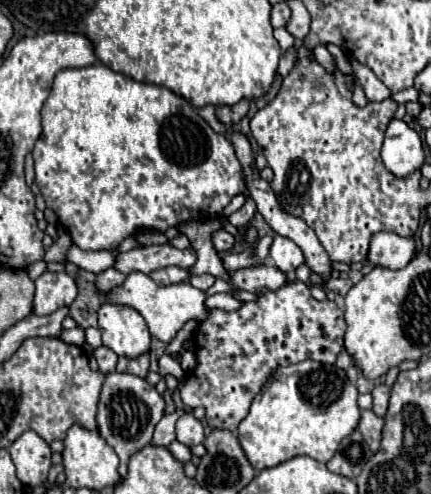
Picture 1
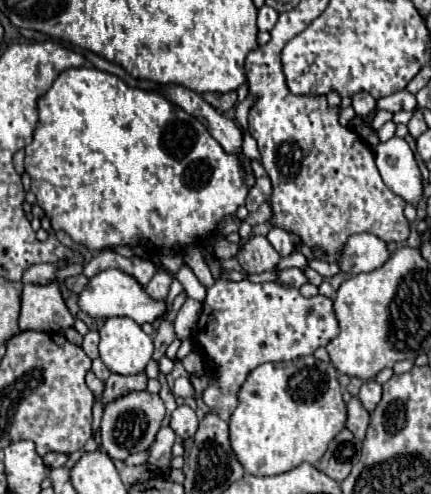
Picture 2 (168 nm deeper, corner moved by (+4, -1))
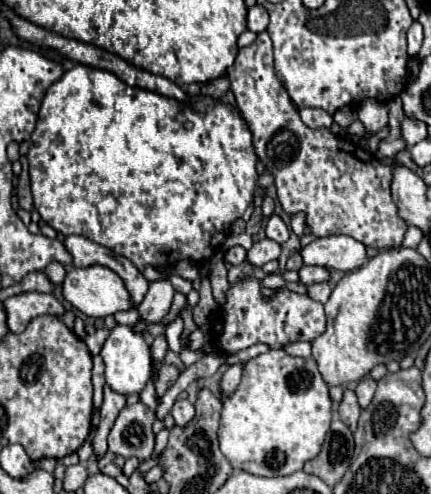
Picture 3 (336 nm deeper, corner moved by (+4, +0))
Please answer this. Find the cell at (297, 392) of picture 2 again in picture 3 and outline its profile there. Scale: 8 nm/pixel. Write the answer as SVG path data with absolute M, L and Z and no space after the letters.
M283 349L267 351L243 365L243 377L235 393L223 403L221 427L219 427L219 447L229 459L233 469L247 471L261 477L291 475L301 471L303 465L317 457L329 431L333 417L333 401L329 397L329 387L317 369L313 357L301 359L285 353Z

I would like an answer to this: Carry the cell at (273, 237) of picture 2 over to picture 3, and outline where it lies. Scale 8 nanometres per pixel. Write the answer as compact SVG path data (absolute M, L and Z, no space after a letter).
M271 215L271 217L267 219L265 233L267 233L269 239L277 241L279 245L283 245L283 243L289 239L289 229L287 229L287 225L283 223L283 219L277 217L277 215Z

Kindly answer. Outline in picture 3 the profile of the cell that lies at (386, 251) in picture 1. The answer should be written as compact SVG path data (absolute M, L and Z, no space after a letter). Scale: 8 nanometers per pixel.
M329 235L311 241L301 249L301 257L305 265L355 271L367 261L367 247L349 235Z

